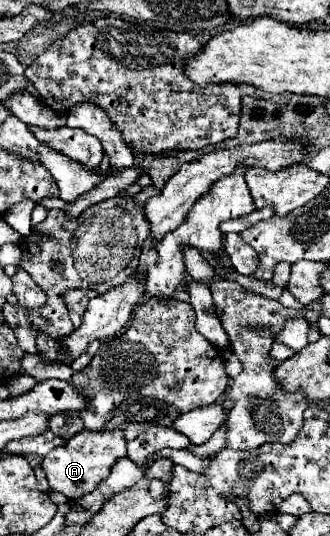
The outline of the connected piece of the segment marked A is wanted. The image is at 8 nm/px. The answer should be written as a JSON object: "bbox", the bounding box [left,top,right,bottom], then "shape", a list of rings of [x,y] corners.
{"bbox":[42,431,126,501],"shape":[[[80,431],[72,439],[68,439],[66,445],[50,451],[44,457],[42,467],[46,471],[50,491],[58,491],[72,501],[86,495],[102,479],[106,479],[112,463],[118,457],[126,457],[126,439],[122,431]]]}

